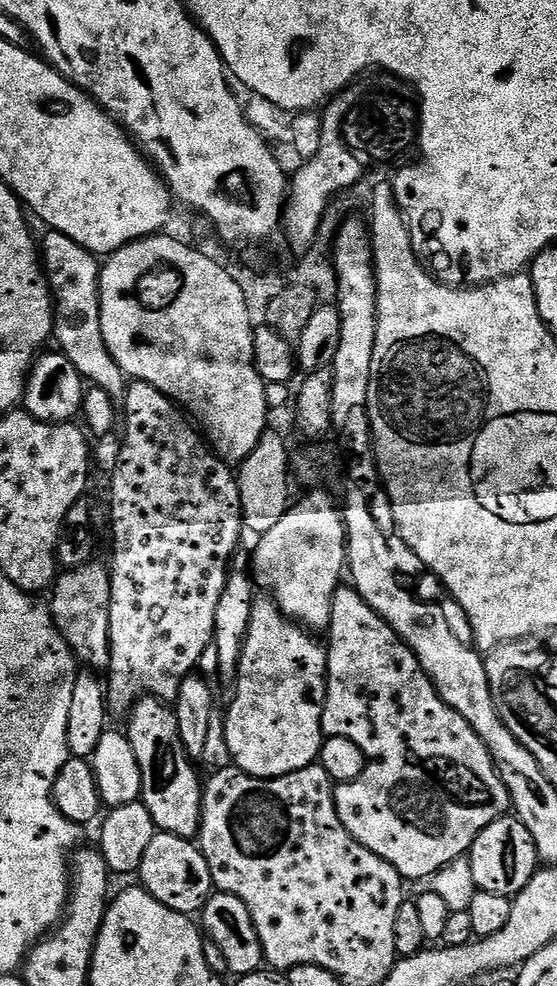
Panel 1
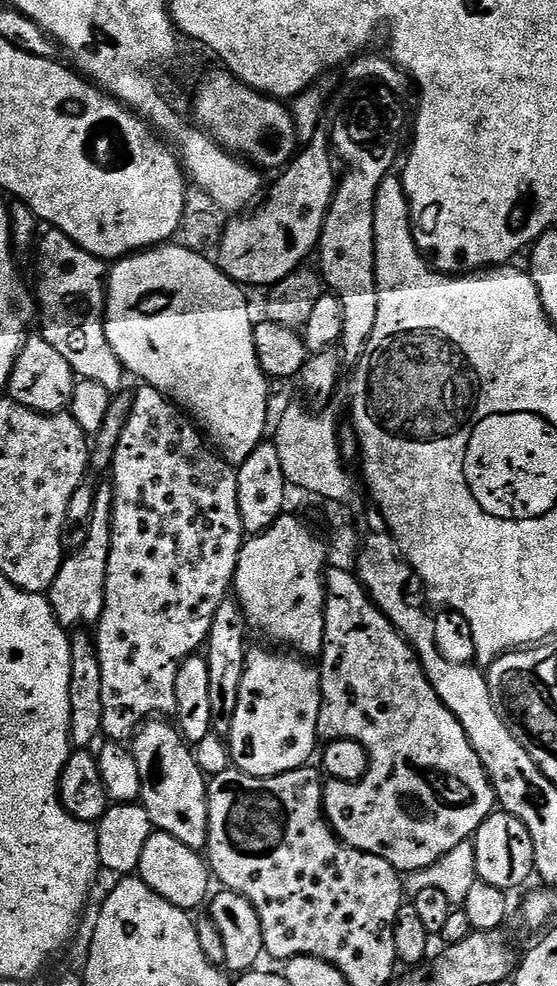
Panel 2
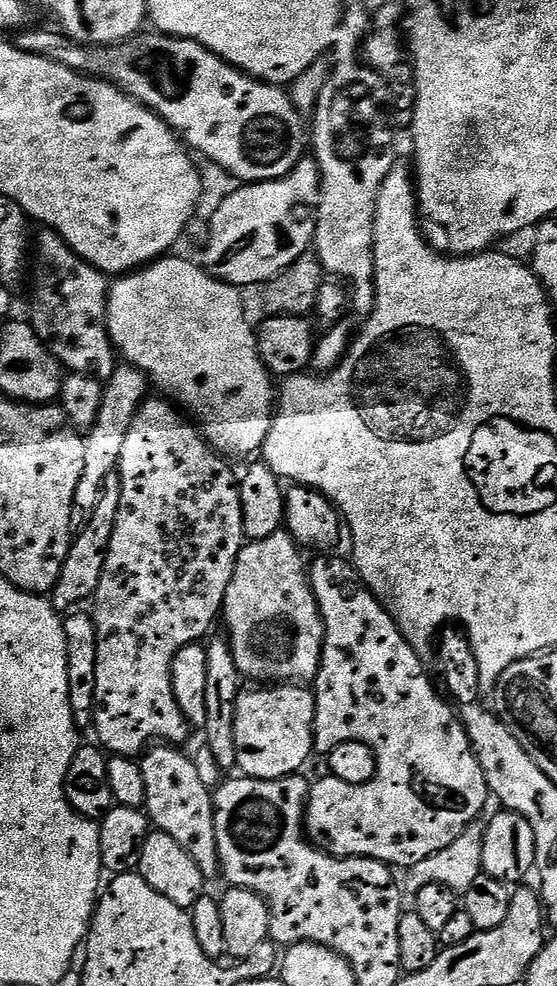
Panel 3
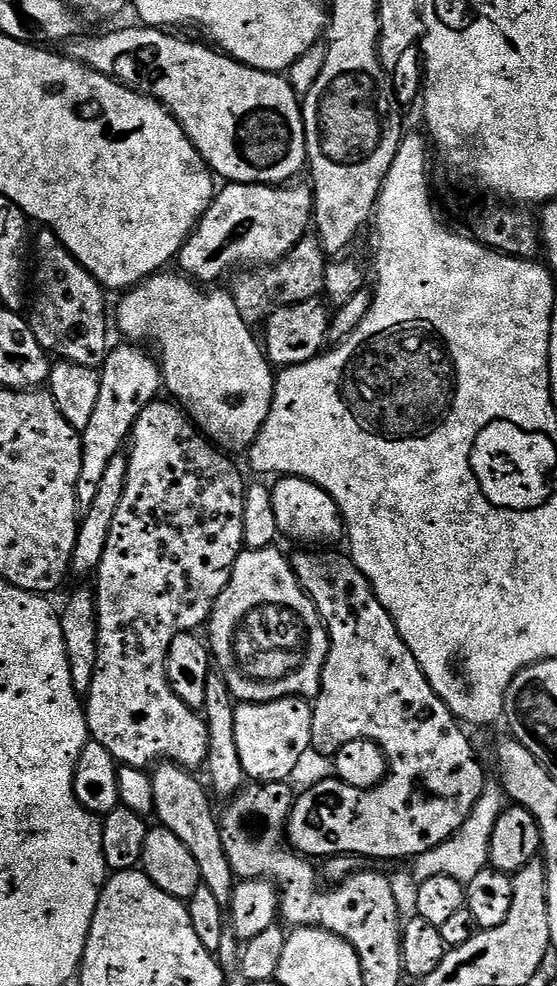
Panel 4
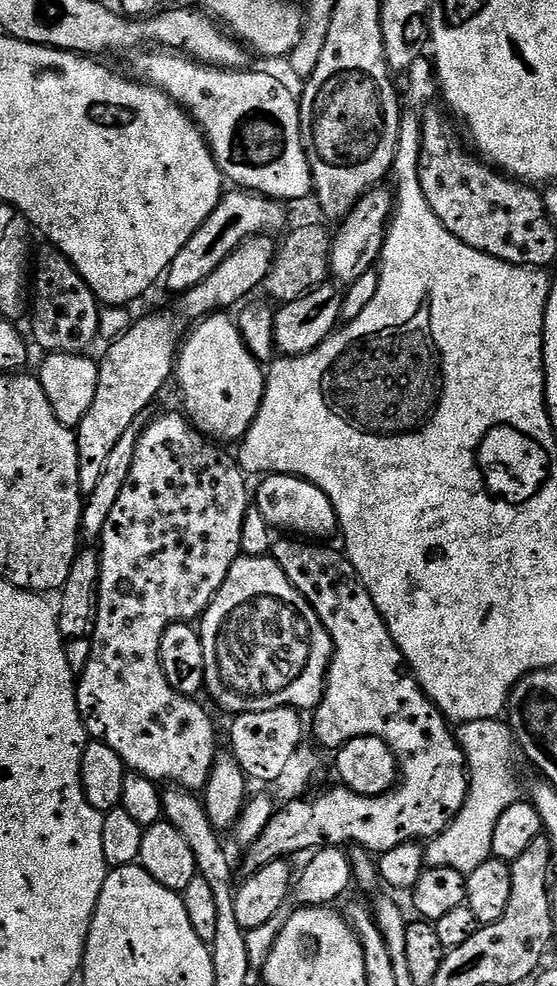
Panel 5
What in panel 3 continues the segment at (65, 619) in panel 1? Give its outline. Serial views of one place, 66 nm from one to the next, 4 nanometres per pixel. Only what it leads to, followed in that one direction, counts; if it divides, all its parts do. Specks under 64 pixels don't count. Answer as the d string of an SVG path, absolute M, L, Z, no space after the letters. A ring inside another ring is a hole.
M119 471L111 472L104 479L104 485L98 498L98 506L87 517L84 529L79 529L73 539L70 550L66 554L66 562L62 562L62 574L58 574L58 582L52 587L50 599L57 612L64 614L75 609L83 600L91 601L98 590L98 582L102 578L102 566L106 566L106 554L110 550L110 538L114 534L114 522L118 522L118 506L122 502L122 482Z

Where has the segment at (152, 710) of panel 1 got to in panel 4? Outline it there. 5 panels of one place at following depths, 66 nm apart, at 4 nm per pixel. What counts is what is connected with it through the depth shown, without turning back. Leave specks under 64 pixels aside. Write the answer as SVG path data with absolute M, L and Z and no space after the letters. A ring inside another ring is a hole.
M161 762L155 765L151 773L154 786L154 816L159 827L170 830L190 850L194 862L198 862L198 874L203 887L210 889L218 902L227 906L232 900L232 889L236 887L238 878L233 874L230 858L226 858L226 846L222 846L220 821L217 809L212 809L213 797L209 789L204 788L195 780L193 773L186 768L179 768L171 762Z

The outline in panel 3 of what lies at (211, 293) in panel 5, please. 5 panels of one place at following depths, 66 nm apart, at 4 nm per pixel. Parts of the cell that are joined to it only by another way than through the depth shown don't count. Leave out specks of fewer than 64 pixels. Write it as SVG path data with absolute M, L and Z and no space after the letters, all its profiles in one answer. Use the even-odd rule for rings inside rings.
M127 362L117 366L103 385L104 393L102 406L98 406L98 418L84 436L86 459L82 465L82 478L78 478L78 490L74 494L74 508L77 513L90 514L98 506L104 479L120 467L120 455L126 442L126 434L130 434L130 426L138 414L140 405L149 395L148 388L150 389L148 377Z

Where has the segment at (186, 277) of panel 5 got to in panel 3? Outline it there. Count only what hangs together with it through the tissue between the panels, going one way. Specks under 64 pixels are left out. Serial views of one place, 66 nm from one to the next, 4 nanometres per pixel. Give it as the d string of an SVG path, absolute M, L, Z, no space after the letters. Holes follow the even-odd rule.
M314 158L299 160L290 175L282 180L261 180L236 186L232 193L212 212L208 241L204 244L204 271L239 289L269 284L298 258L309 255L316 238L318 206L320 205L320 167Z

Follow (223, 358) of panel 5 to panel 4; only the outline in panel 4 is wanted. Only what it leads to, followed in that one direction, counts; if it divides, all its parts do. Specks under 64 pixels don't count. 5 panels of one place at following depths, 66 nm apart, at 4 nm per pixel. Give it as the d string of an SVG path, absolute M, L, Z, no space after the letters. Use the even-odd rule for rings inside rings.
M157 274L148 277L142 283L136 285L135 288L129 288L123 293L124 296L120 300L120 309L116 312L116 324L120 327L120 332L125 341L139 342L144 346L152 346L148 344L156 343L160 347L158 351L158 360L162 365L162 380L166 385L166 392L169 392L182 405L185 413L190 417L193 424L216 445L217 448L225 453L232 452L247 453L251 449L252 444L256 440L257 434L262 430L262 426L266 422L266 418L270 414L270 406L272 405L272 389L274 387L274 368L268 363L267 356L259 339L252 337L253 329L248 327L246 322L242 320L238 308L235 305L235 298L231 291L212 292L216 290L205 290L199 283L193 282L189 277L183 274L175 274L176 276L164 276L168 274Z

